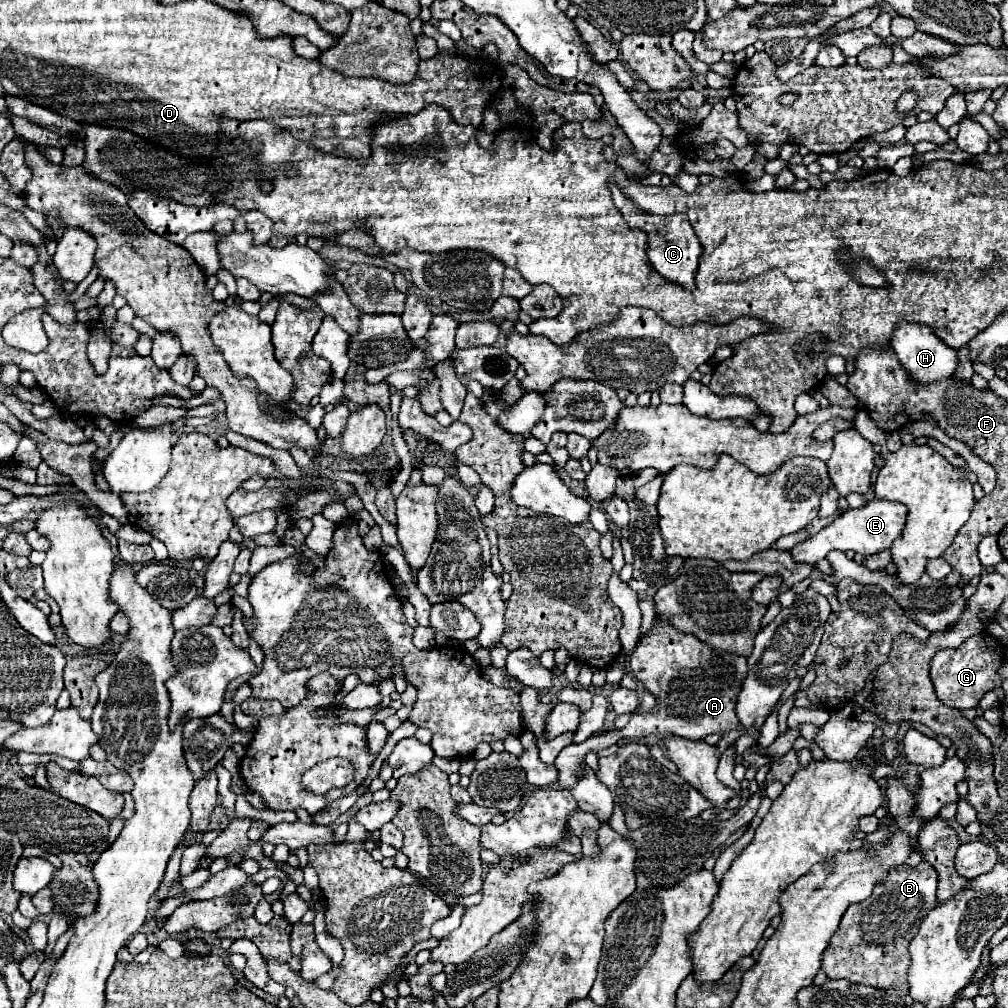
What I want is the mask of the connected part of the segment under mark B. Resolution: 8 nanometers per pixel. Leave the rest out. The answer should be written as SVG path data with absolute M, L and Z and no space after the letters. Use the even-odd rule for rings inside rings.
M921 862L915 868L901 866L889 872L889 876L877 884L869 900L851 904L843 914L841 924L821 958L825 974L829 978L845 978L855 984L883 990L907 984L907 944L917 934L917 928L929 910L935 908L935 890L937 872L927 862Z

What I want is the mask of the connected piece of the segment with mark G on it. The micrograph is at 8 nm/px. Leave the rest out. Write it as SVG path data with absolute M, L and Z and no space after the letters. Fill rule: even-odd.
M983 632L981 636L969 638L959 648L947 648L937 652L937 656L931 660L931 680L935 686L937 698L949 708L957 708L957 710L975 708L989 690L1001 684L997 670L1001 668L1003 658L1005 658L1003 644L987 632Z

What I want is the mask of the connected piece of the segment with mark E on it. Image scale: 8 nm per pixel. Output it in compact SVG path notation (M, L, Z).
M877 498L877 500L867 502L863 508L847 510L845 514L835 518L829 526L819 530L815 536L797 544L791 550L791 554L793 554L795 562L803 562L803 564L817 564L831 550L841 550L841 552L853 550L853 552L859 552L863 556L871 556L871 554L889 550L893 546L893 542L901 536L905 522L907 522L907 508L903 504Z

